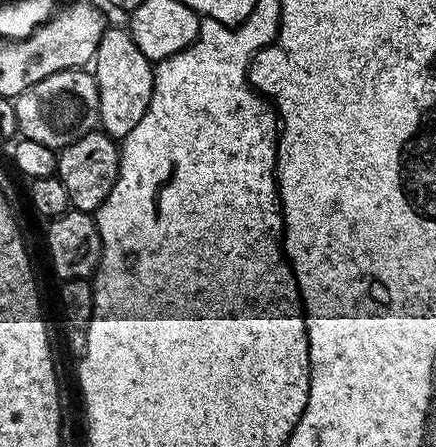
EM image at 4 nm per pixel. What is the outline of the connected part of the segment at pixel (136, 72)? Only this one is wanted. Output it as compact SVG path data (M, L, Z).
M106 28L99 40L99 48L95 59L95 77L99 88L99 126L111 137L124 140L143 120L143 112L147 112L147 104L151 104L153 95L153 68L135 40L129 35L128 29L113 30Z

